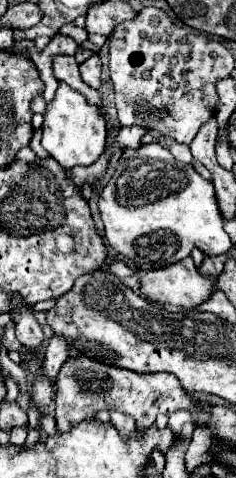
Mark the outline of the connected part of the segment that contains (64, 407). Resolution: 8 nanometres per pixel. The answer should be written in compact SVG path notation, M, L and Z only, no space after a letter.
M85 355L69 359L61 367L57 379L57 399L55 399L57 429L67 431L85 417L93 417L101 409L133 415L141 431L147 429L159 413L171 415L179 409L191 411L195 423L209 419L209 413L203 413L199 409L199 401L187 395L187 391L183 391L183 387L179 385L177 377L171 377L171 373L129 373L127 369L117 369L99 363L95 359L89 359Z

